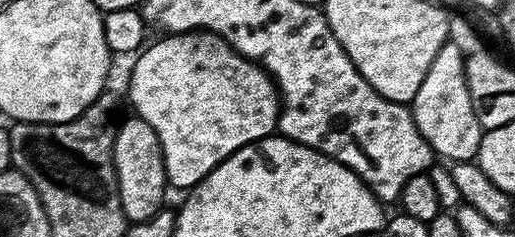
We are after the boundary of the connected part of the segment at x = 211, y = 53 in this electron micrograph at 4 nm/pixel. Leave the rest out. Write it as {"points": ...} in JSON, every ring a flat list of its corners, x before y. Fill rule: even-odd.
{"points":[[189,30,187,34,168,34,163,37,158,39,153,46,151,44,145,45,135,55,134,61,136,63,133,64,132,75,128,78,128,98,132,101,133,108,136,109,133,110,135,117,146,120,146,124,150,124,150,128,154,128,154,132,158,132,169,187,184,186,183,188,191,188,197,186,215,166,222,164,222,160,226,160,234,152,238,152,238,148,242,148,246,142,257,142,269,137,276,130,276,122,280,118,282,99,268,71,260,63,251,62,249,58,243,58,224,38,219,38,216,34,210,34,207,30]]}

